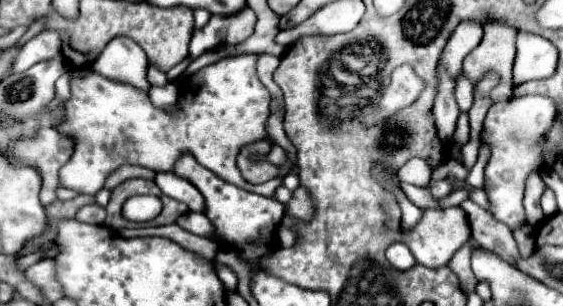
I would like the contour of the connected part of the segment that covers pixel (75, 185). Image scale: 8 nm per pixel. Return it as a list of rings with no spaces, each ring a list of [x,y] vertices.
[[[228,55],[202,67],[182,87],[176,113],[162,113],[146,93],[102,77],[100,73],[70,71],[72,95],[66,101],[64,123],[58,131],[70,135],[76,143],[72,157],[60,169],[60,185],[76,193],[94,195],[104,179],[124,163],[142,165],[152,171],[172,171],[182,151],[190,151],[196,161],[216,173],[220,179],[242,187],[244,191],[272,197],[282,179],[252,185],[236,169],[238,149],[246,143],[266,139],[266,117],[270,93],[256,77],[256,55]]]

